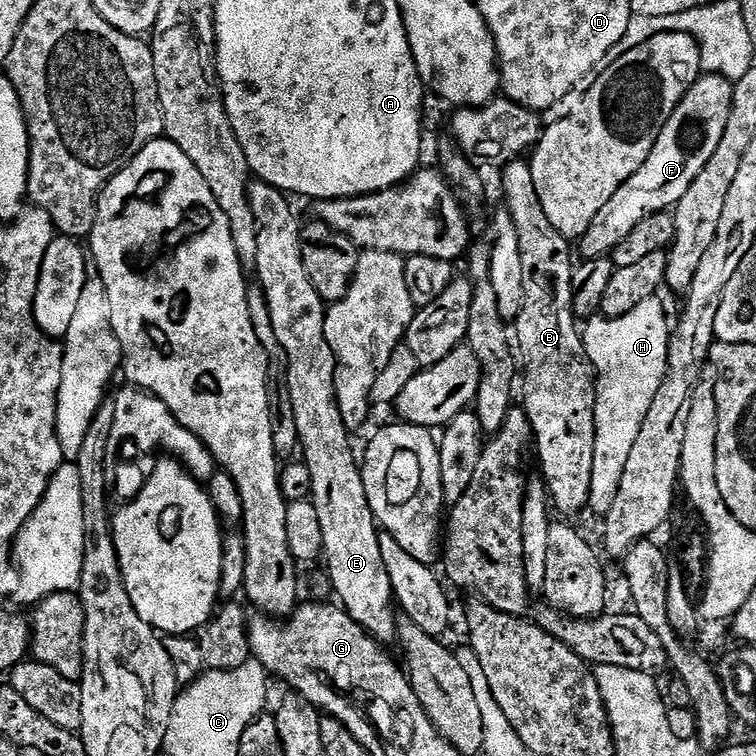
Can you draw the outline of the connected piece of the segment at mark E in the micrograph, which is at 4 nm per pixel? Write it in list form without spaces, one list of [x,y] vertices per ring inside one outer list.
[[[263,182],[249,183],[248,197],[254,210],[254,218],[258,222],[258,258],[254,275],[260,279],[257,280],[258,287],[264,291],[264,297],[270,306],[270,318],[274,318],[274,334],[278,334],[278,342],[282,342],[282,350],[286,350],[288,359],[286,382],[290,386],[290,398],[294,402],[294,422],[298,422],[302,463],[310,470],[312,482],[310,499],[318,510],[318,518],[321,519],[323,559],[328,560],[326,575],[331,578],[335,599],[339,601],[344,611],[361,624],[369,636],[388,646],[391,645],[391,640],[393,643],[398,636],[398,612],[394,607],[390,574],[386,574],[386,562],[382,562],[381,529],[377,525],[376,515],[370,510],[370,502],[366,498],[366,486],[362,482],[360,473],[362,464],[357,453],[356,456],[352,453],[353,437],[342,422],[342,414],[338,410],[336,359],[330,350],[330,342],[326,342],[324,325],[326,305],[318,290],[310,286],[310,278],[302,262],[300,245],[302,224],[301,221],[296,221],[296,216],[288,205],[289,197],[274,186]]]

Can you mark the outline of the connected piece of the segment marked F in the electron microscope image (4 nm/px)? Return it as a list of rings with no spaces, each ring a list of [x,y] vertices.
[[[715,74],[701,75],[694,86],[690,86],[674,114],[670,114],[666,126],[662,126],[662,134],[658,134],[658,142],[654,142],[650,158],[646,158],[639,170],[616,191],[614,198],[594,214],[594,222],[590,222],[588,232],[579,237],[578,252],[584,260],[608,256],[618,242],[622,242],[622,238],[642,222],[642,218],[675,209],[682,194],[690,190],[694,178],[698,178],[706,162],[710,162],[714,150],[718,150],[718,142],[722,142],[726,118],[730,118],[732,86],[733,81]]]

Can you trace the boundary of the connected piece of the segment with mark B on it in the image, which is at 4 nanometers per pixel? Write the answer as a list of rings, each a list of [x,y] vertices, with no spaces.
[[[521,158],[518,160],[511,160],[509,164],[503,165],[502,172],[504,172],[504,177],[501,178],[500,184],[504,187],[504,200],[502,200],[503,207],[507,208],[508,213],[510,214],[510,218],[514,222],[514,230],[518,232],[518,246],[522,249],[522,286],[526,286],[526,302],[522,302],[522,314],[518,317],[517,320],[514,321],[514,344],[518,349],[518,364],[522,369],[522,388],[524,384],[524,401],[522,401],[522,407],[524,412],[528,415],[530,426],[532,427],[532,435],[534,437],[534,452],[540,455],[540,468],[544,473],[542,473],[542,479],[545,484],[548,485],[548,495],[550,497],[551,503],[554,505],[555,511],[556,508],[560,512],[565,512],[565,517],[572,518],[570,516],[574,515],[575,512],[585,511],[588,508],[588,499],[590,498],[590,484],[591,479],[594,478],[594,442],[596,441],[596,397],[598,395],[598,377],[593,369],[592,363],[590,362],[590,358],[586,354],[586,350],[584,349],[584,338],[581,332],[581,329],[578,327],[578,321],[576,319],[576,315],[572,313],[572,274],[574,271],[574,259],[572,260],[572,252],[574,256],[574,248],[570,245],[569,237],[562,235],[558,230],[554,230],[554,226],[550,226],[550,218],[546,218],[546,210],[542,210],[542,198],[538,198],[538,190],[534,186],[534,174],[532,173],[531,163],[527,159]]]

